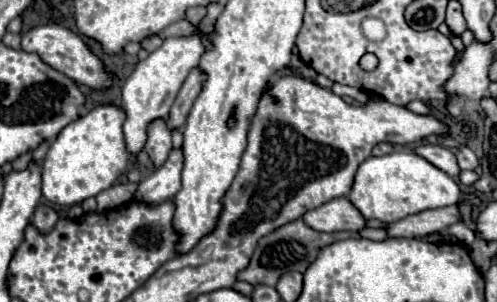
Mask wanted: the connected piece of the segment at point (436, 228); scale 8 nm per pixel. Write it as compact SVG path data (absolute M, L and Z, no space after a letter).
M456 206L436 208L436 210L424 210L412 216L406 216L402 220L386 224L388 236L404 236L404 238L420 238L432 232L444 232L448 226L456 224L460 220L460 212Z

